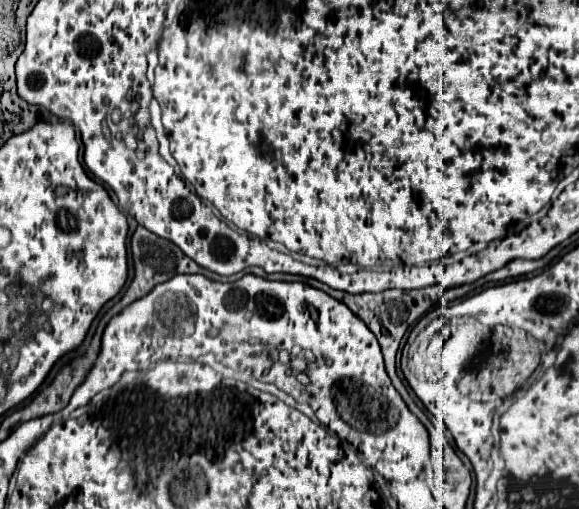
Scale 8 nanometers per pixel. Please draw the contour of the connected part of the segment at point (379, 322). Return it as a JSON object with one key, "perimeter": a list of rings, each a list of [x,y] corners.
{"perimeter":[[[385,290],[383,294],[341,294],[339,298],[343,304],[347,304],[351,308],[351,312],[355,316],[359,316],[367,328],[377,336],[379,340],[379,346],[383,350],[383,358],[385,358],[385,368],[387,368],[387,374],[395,386],[395,390],[401,394],[401,398],[405,400],[405,404],[409,406],[409,410],[423,422],[423,426],[433,432],[435,426],[433,422],[425,416],[425,412],[415,404],[415,400],[411,398],[409,390],[403,386],[403,382],[397,378],[397,372],[395,372],[395,354],[397,354],[397,348],[399,348],[399,342],[403,338],[403,334],[407,332],[407,328],[419,320],[431,306],[433,306],[433,300],[431,296],[427,294],[427,290]]]}

